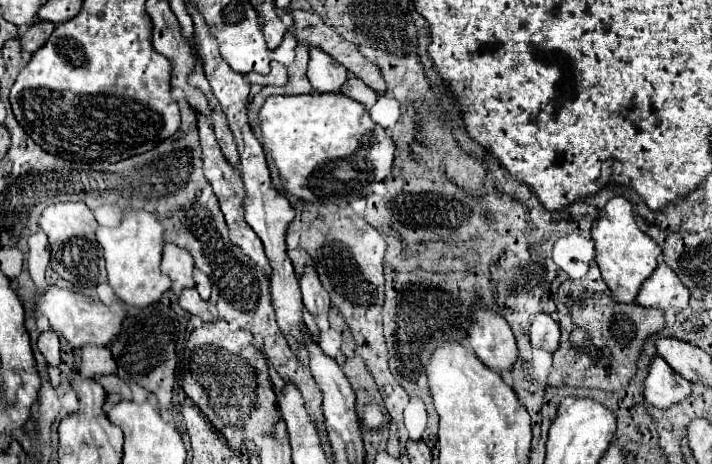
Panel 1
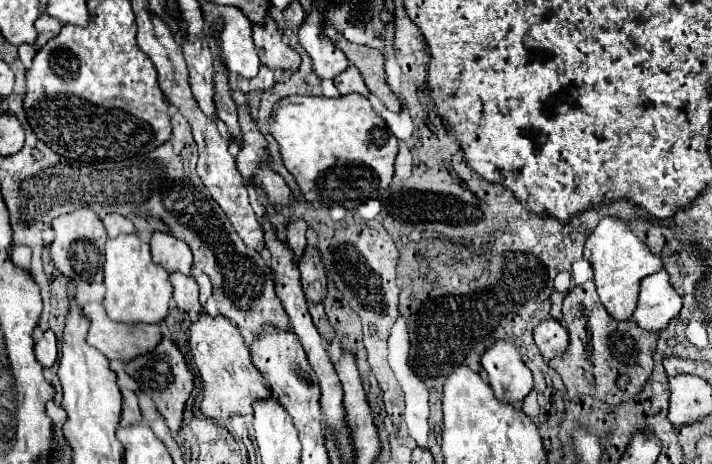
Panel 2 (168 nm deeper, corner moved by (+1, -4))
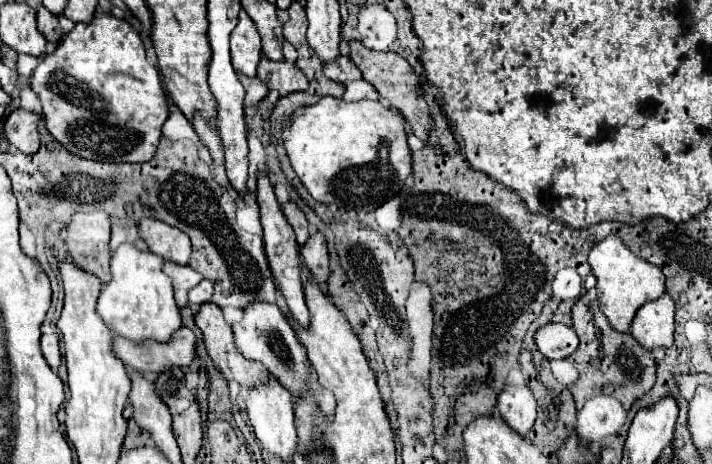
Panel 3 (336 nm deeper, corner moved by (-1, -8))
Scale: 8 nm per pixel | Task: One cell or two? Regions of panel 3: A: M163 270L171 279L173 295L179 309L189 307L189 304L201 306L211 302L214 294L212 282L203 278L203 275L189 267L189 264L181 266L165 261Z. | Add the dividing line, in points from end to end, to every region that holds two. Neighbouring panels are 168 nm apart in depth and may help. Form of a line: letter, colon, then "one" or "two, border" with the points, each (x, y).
A: two, border (203, 278), (187, 293), (187, 301), (189, 303)

